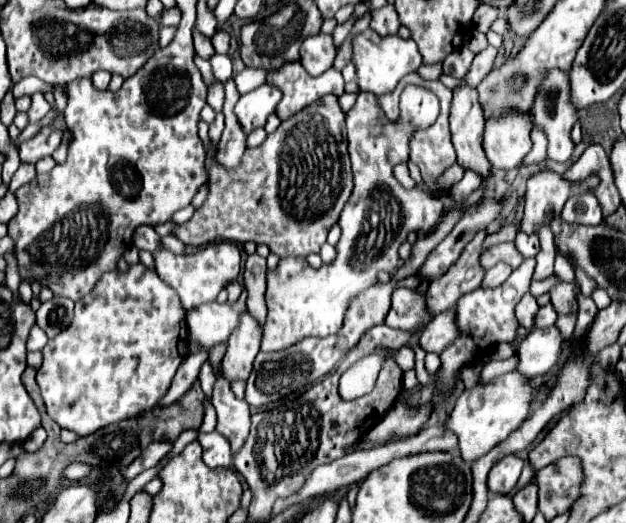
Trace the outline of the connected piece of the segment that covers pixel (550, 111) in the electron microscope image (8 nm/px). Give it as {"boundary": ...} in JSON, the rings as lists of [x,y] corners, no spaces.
{"boundary":[[[550,69],[542,77],[544,77],[542,85],[538,87],[536,99],[530,107],[530,117],[532,117],[532,123],[538,129],[542,129],[546,139],[548,139],[548,157],[562,163],[574,151],[574,143],[570,141],[570,131],[572,131],[574,123],[578,121],[578,115],[576,115],[578,111],[576,111],[576,107],[572,105],[572,99],[570,99],[570,71]]]}

